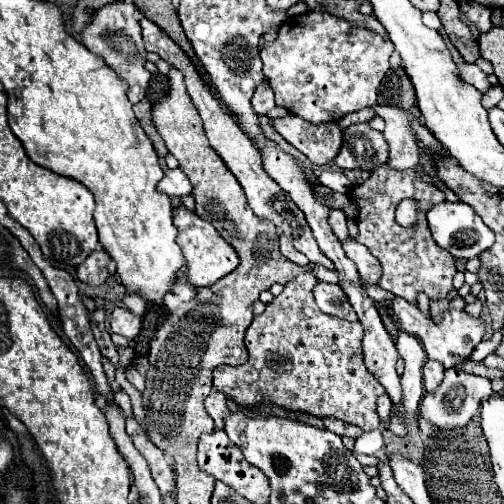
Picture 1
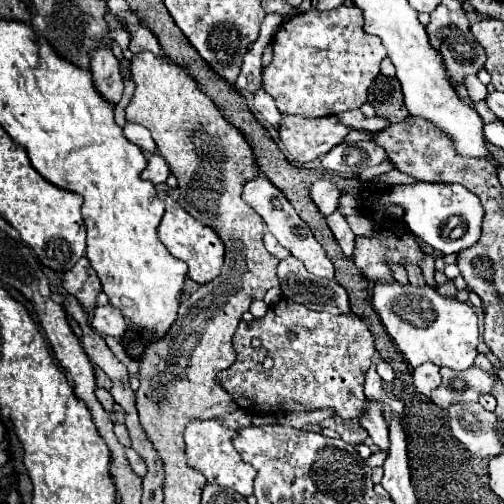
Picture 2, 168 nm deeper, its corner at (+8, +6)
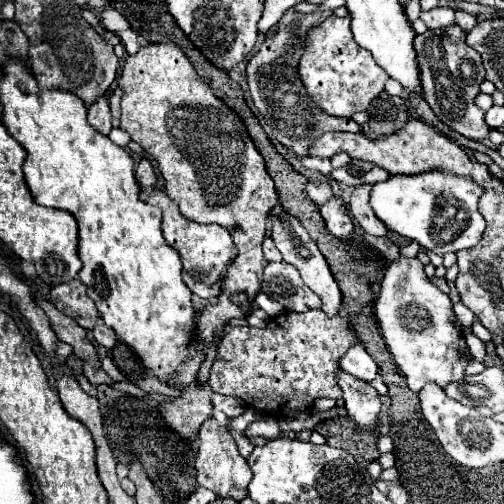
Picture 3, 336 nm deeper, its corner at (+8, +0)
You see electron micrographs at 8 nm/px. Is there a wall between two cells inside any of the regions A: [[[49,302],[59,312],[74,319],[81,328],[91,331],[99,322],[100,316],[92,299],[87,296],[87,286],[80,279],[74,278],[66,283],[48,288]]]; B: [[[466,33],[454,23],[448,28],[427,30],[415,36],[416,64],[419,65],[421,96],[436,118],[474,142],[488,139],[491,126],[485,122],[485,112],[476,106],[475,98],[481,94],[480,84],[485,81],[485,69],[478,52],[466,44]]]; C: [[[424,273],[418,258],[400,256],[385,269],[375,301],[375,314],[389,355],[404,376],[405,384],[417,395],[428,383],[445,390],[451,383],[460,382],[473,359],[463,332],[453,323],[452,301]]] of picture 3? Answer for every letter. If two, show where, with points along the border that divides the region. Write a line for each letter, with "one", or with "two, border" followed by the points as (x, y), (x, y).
A: one
B: one
C: one

